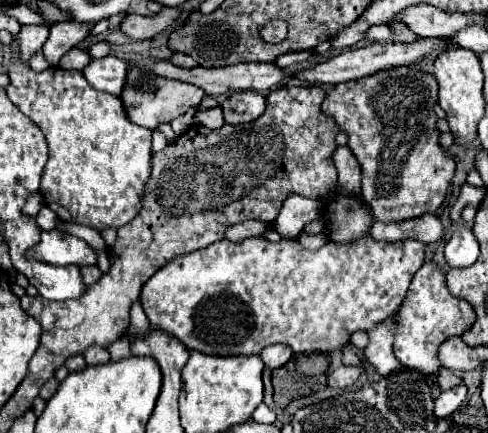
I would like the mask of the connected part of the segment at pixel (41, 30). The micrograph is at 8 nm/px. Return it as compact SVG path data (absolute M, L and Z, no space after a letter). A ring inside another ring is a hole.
M23 25L19 31L19 49L23 55L23 61L27 63L29 57L35 51L41 51L43 43L49 37L49 27L47 25Z

